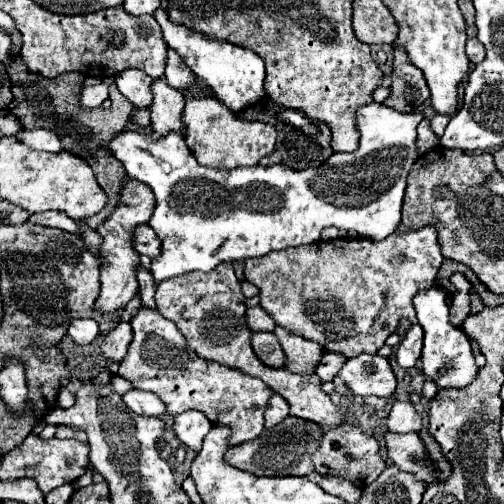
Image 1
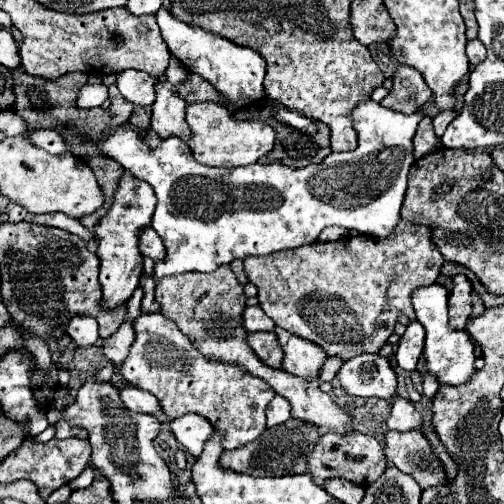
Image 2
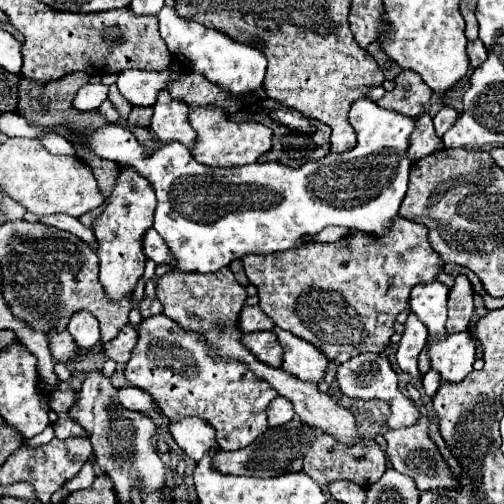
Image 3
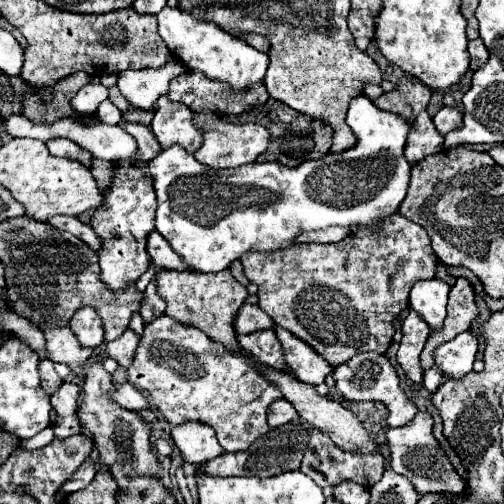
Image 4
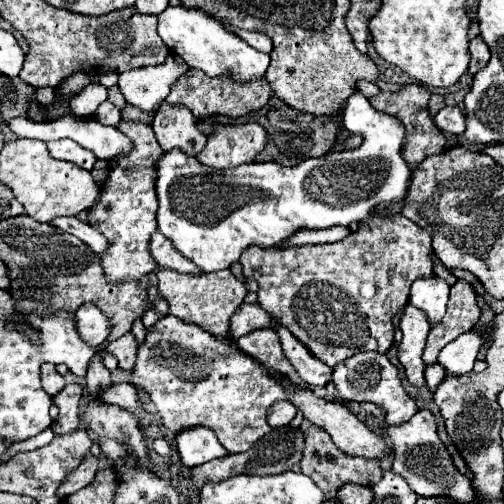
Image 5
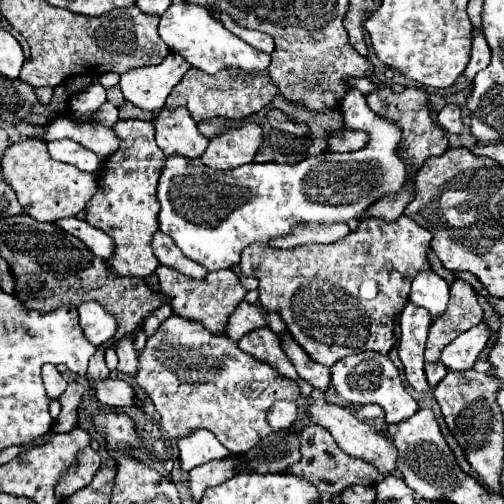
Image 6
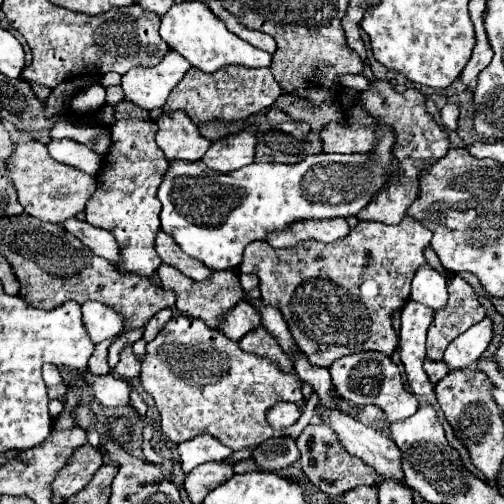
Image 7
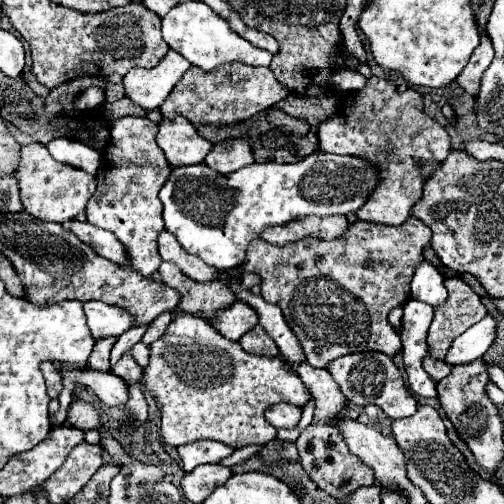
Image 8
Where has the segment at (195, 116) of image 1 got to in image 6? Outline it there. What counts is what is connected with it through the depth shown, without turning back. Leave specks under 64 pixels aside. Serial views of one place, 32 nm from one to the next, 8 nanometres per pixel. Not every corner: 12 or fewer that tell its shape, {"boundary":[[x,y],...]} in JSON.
{"boundary":[[258,124],[210,140],[202,162],[232,170],[254,162],[262,144]]}

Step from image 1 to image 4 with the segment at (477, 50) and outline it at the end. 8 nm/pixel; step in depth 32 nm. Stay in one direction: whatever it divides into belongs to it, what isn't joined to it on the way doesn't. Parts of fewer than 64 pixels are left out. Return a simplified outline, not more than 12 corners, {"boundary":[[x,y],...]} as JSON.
{"boundary":[[480,38],[468,42],[470,70],[476,72],[490,56]]}

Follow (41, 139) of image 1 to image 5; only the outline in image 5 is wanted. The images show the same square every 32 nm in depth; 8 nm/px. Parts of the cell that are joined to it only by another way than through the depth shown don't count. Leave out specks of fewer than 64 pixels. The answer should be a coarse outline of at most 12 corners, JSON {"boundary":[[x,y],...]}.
{"boundary":[[74,140],[48,142],[54,158],[92,170],[92,152]]}

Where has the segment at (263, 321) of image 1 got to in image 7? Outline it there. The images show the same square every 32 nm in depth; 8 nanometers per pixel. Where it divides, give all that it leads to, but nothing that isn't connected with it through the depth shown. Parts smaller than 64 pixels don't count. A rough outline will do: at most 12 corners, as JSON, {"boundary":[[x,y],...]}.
{"boundary":[[240,300],[218,324],[230,340],[260,326],[258,310]]}

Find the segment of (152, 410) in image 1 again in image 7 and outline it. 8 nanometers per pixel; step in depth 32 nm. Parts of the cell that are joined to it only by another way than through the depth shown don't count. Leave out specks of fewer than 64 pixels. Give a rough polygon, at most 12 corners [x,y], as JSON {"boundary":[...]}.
{"boundary":[[112,374],[78,378],[92,386],[104,406],[126,406],[130,384]]}

